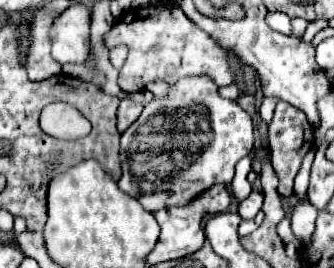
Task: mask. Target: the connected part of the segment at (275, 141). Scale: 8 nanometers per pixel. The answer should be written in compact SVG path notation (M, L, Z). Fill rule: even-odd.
M278 102L274 118L268 126L268 140L270 140L270 162L272 162L272 168L278 176L278 180L280 180L278 192L280 192L280 196L292 196L292 184L300 170L302 158L314 144L314 128L306 120L304 112L290 106L288 102Z

